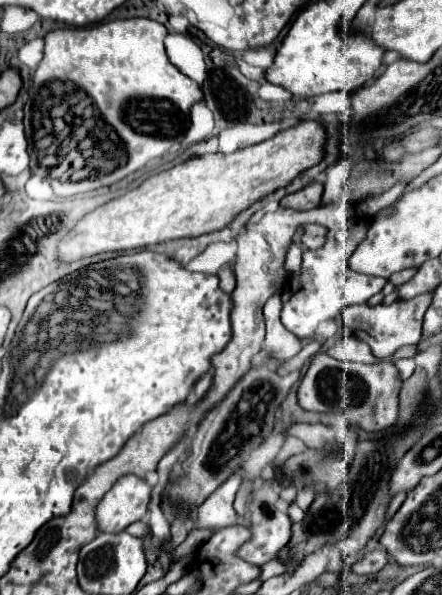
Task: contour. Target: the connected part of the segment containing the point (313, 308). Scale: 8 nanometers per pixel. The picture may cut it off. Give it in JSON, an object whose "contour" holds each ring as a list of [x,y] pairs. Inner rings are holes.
{"contour":[[[361,225],[351,227],[351,235],[345,239],[345,243],[339,243],[337,239],[327,239],[327,243],[315,251],[303,253],[303,265],[301,265],[301,281],[289,281],[281,299],[283,299],[283,309],[281,309],[281,321],[283,325],[297,335],[299,339],[311,339],[317,331],[317,327],[323,321],[335,319],[341,315],[343,307],[355,305],[355,303],[365,303],[371,295],[379,293],[387,279],[383,277],[373,277],[373,275],[361,275],[355,273],[349,267],[349,257],[355,251],[357,243],[361,241]]]}

